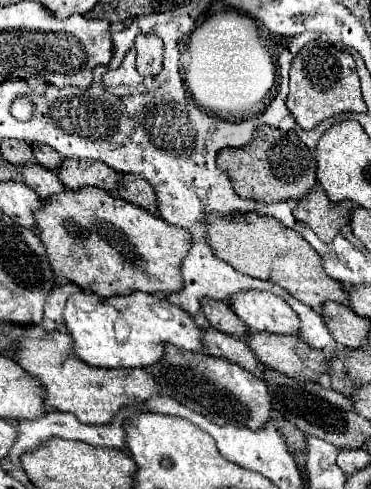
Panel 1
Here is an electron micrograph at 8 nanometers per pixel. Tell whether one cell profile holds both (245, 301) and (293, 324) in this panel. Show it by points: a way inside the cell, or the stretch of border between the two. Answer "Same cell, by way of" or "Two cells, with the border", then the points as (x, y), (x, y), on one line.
Same cell, by way of (277, 328)

